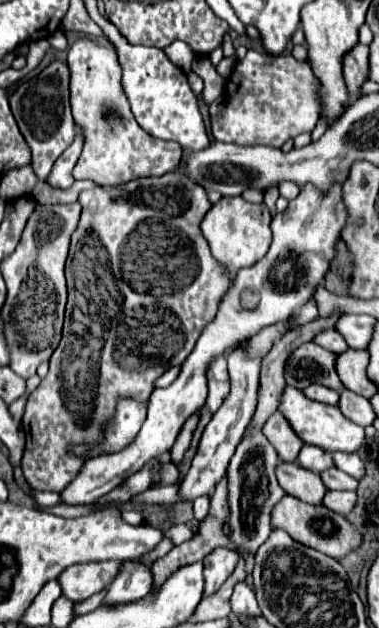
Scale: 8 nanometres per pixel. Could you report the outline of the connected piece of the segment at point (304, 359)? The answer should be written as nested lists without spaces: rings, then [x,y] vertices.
[[[312,342],[302,344],[292,352],[292,356],[288,356],[284,380],[288,386],[298,390],[304,390],[308,384],[322,384],[338,392],[344,390],[336,374],[336,354]]]

